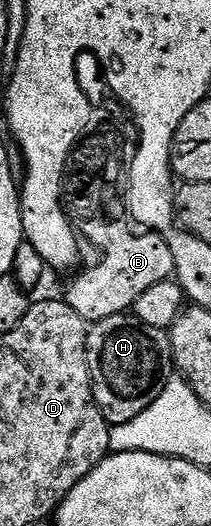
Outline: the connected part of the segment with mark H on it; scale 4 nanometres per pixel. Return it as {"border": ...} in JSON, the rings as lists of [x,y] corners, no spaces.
{"border":[[[129,313],[96,322],[87,339],[87,363],[91,371],[93,394],[109,426],[122,425],[135,415],[143,415],[174,376],[173,348],[169,334],[151,327]]]}

